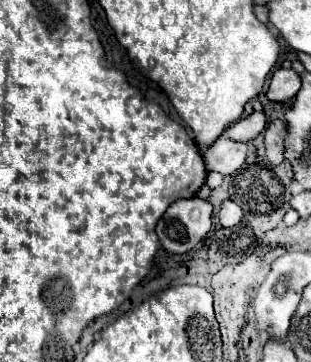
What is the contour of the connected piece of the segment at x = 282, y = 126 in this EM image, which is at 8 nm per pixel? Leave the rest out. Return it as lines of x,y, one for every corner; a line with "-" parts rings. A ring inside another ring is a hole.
280,119
270,121
264,131
264,145
266,157
272,165
280,165
284,161
284,137
286,137
286,123

